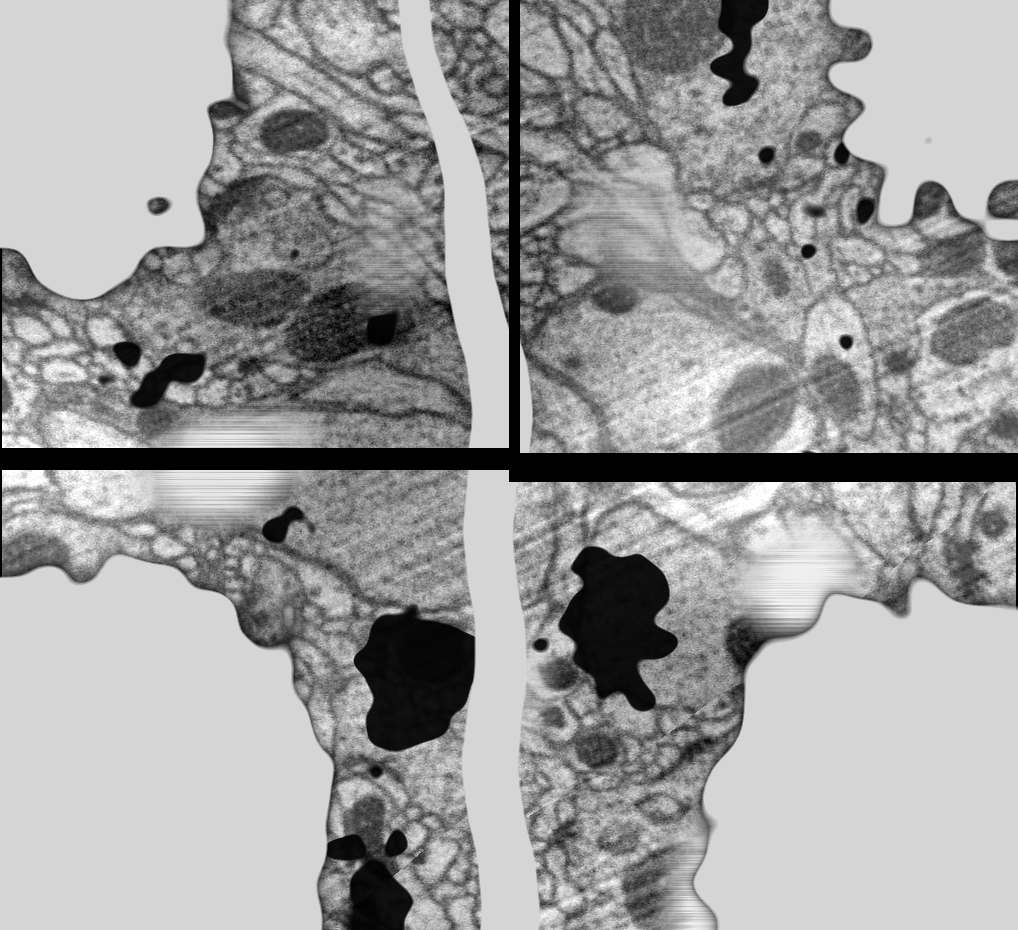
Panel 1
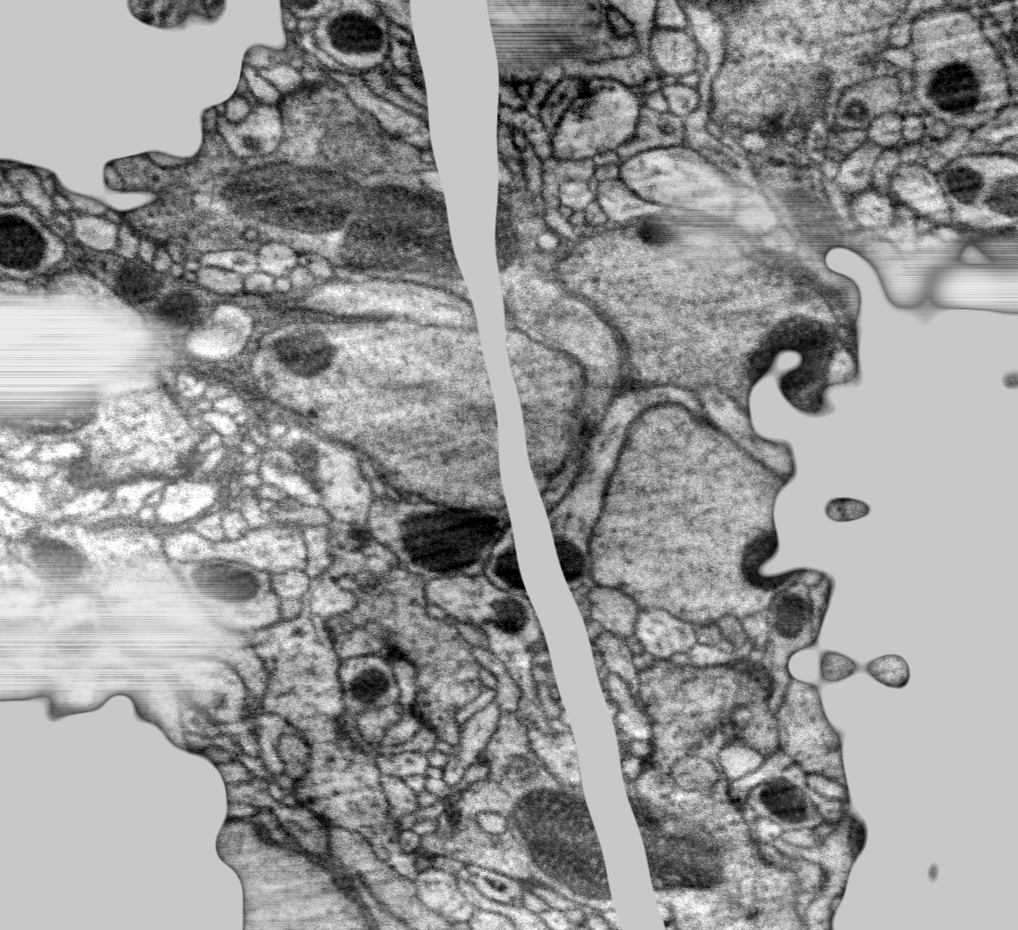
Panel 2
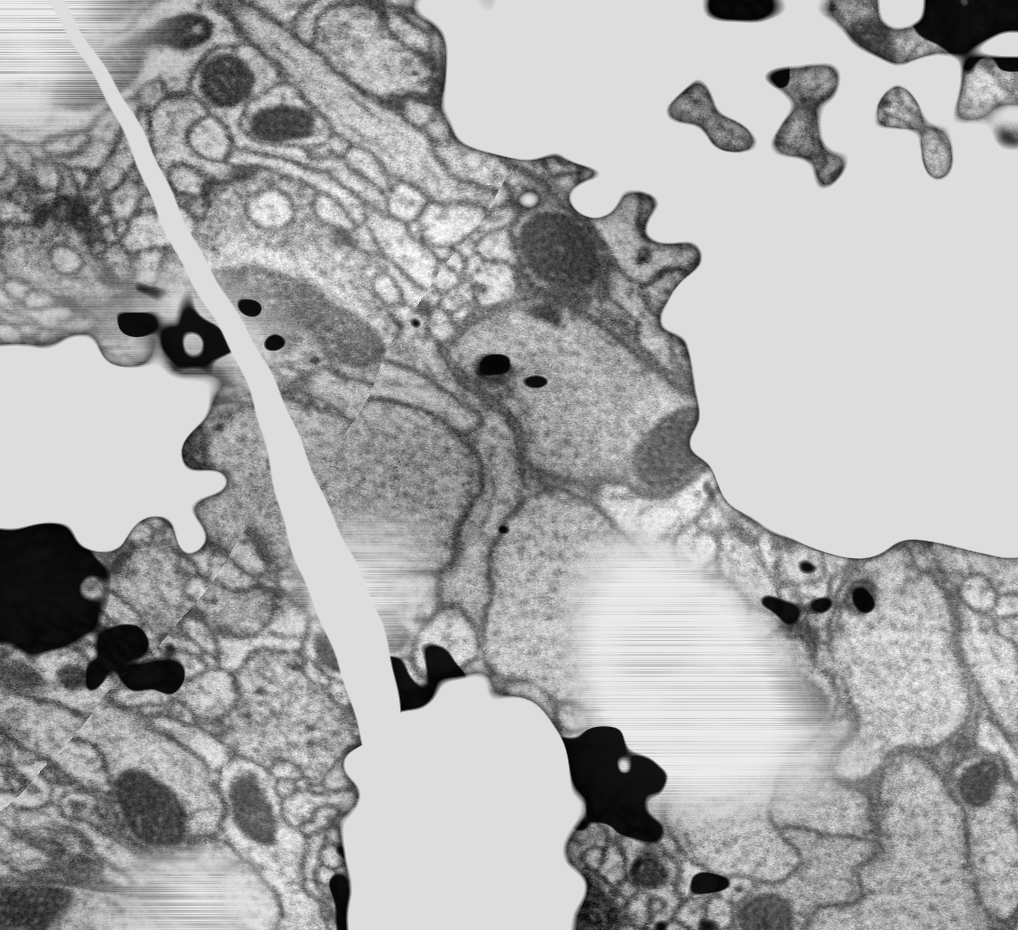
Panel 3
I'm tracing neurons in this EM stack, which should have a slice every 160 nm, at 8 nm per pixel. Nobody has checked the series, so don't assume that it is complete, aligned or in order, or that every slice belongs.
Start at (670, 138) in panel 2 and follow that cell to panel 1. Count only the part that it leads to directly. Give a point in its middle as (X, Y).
(588, 202)

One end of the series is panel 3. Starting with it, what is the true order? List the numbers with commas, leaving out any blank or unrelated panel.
3, 1, 2

